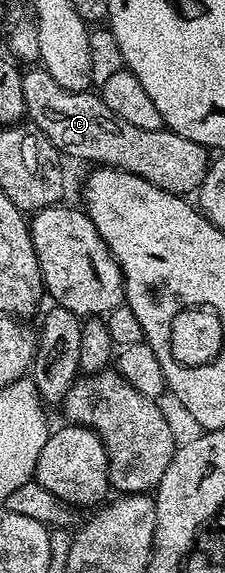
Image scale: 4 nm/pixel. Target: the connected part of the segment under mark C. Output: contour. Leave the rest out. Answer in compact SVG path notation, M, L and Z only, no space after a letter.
M42 66L29 67L23 73L22 98L27 119L42 130L65 157L73 156L76 160L89 160L92 166L120 168L123 172L138 174L138 178L146 178L146 182L176 196L195 193L206 178L209 149L164 128L141 130L139 126L130 126L130 122L122 122L110 106L103 104L95 91L71 92L60 88Z

